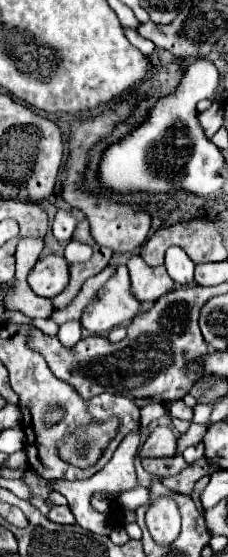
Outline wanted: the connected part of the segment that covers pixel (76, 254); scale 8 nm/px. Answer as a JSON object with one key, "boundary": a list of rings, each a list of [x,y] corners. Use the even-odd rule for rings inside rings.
{"boundary":[[[72,239],[64,249],[64,257],[66,257],[68,263],[84,263],[84,261],[88,261],[92,257],[92,247]]]}

